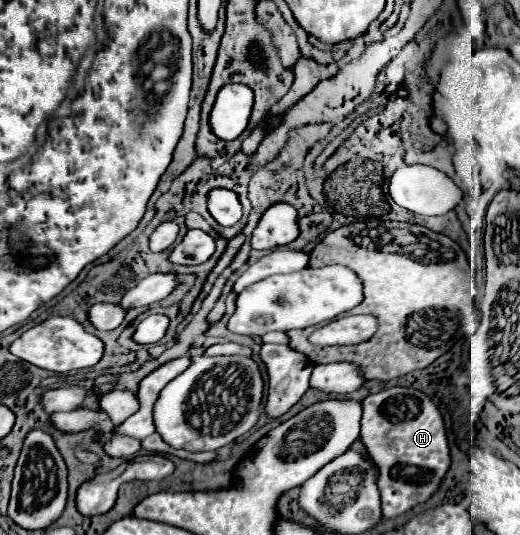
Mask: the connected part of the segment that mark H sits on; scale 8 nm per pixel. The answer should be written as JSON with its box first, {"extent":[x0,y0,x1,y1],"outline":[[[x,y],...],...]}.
{"extent":[361,387,449,517],"outline":[[[391,387],[385,391],[379,391],[375,395],[369,395],[363,399],[363,419],[361,419],[361,441],[373,459],[373,463],[379,469],[379,495],[381,495],[381,509],[385,517],[397,517],[417,503],[427,501],[439,481],[443,479],[445,471],[449,469],[449,447],[447,447],[447,435],[443,427],[443,417],[439,409],[433,405],[433,401],[411,387]]]}

